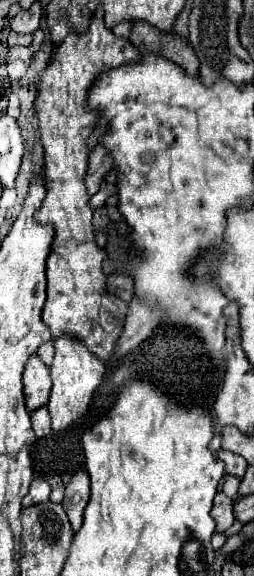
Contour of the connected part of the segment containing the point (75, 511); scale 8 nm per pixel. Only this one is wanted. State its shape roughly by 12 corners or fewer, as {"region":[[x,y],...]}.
{"region":[[82,469],[66,485],[62,507],[74,531],[82,525],[90,479]]}

